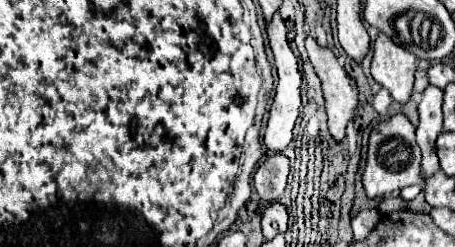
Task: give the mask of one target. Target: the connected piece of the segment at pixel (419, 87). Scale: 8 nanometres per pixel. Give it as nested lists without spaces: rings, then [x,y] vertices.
[[[419,61],[419,65],[417,65],[417,73],[415,73],[415,91],[417,93],[423,93],[425,87],[429,85],[429,81],[427,81],[427,67],[429,65],[431,65],[429,61]]]

